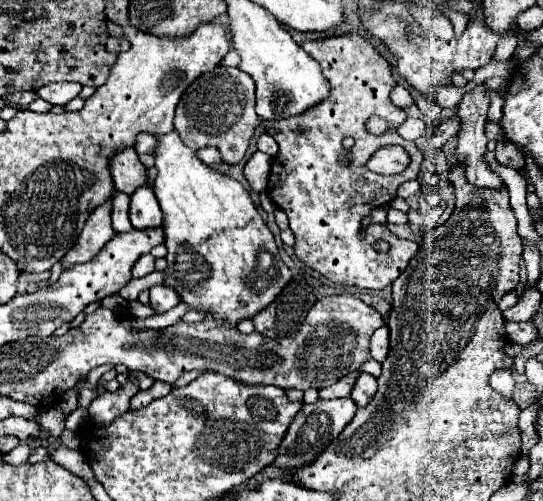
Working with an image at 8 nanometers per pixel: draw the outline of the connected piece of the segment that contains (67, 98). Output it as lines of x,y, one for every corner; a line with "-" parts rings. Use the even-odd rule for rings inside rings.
53,82
53,84
47,84
47,86
39,88
35,94
37,94
39,98
43,98
45,102
53,104
53,106
65,106
65,104
71,102
79,92
81,92
81,84

